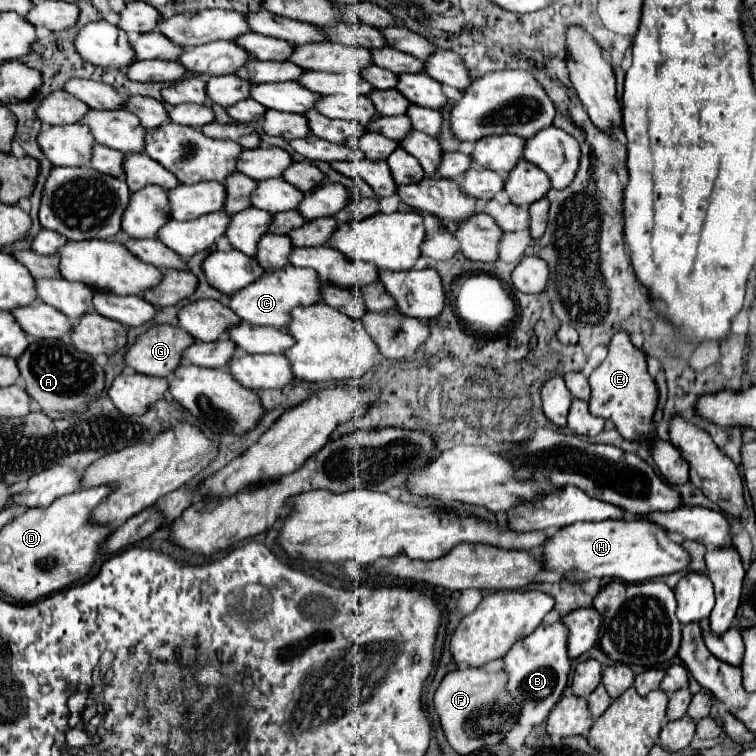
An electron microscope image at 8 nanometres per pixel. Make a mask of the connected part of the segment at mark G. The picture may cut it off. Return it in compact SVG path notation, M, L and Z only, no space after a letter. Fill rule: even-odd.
M156 325L126 351L126 363L138 373L168 377L182 363L182 351L192 343L194 339L180 327Z

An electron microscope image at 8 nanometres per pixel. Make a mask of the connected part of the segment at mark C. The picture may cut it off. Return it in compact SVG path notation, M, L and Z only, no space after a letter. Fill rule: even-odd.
M288 265L280 271L268 271L258 281L234 293L230 301L230 309L238 313L238 317L242 317L246 323L284 329L290 323L290 311L294 307L322 301L322 287L324 285L318 281L318 273L314 273L314 269L302 269L302 267Z

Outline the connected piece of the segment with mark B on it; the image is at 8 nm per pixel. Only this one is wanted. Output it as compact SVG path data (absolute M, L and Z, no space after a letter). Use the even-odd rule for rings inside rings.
M560 621L552 625L542 623L530 637L516 641L510 647L510 653L506 653L506 657L502 659L504 671L508 675L506 691L520 705L518 725L530 725L530 727L540 725L548 717L552 707L558 703L570 671L566 641L568 641L568 631Z

